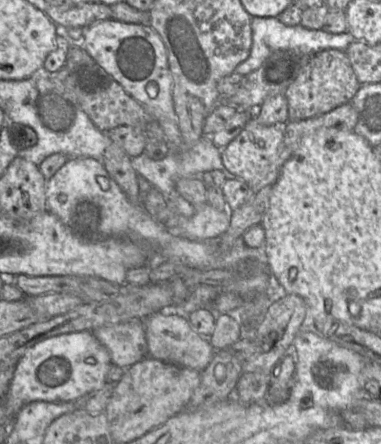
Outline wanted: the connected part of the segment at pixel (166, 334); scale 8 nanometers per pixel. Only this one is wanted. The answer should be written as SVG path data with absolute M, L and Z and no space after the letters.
M156 312L142 320L144 321L148 355L150 357L200 372L209 365L216 350L207 338L193 330L187 318Z

